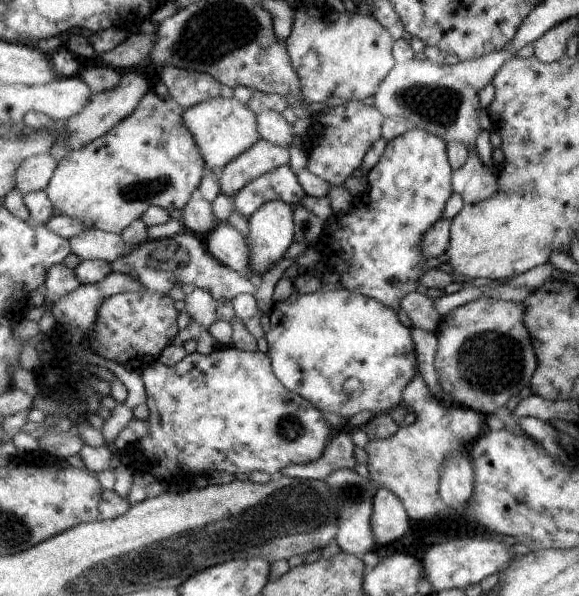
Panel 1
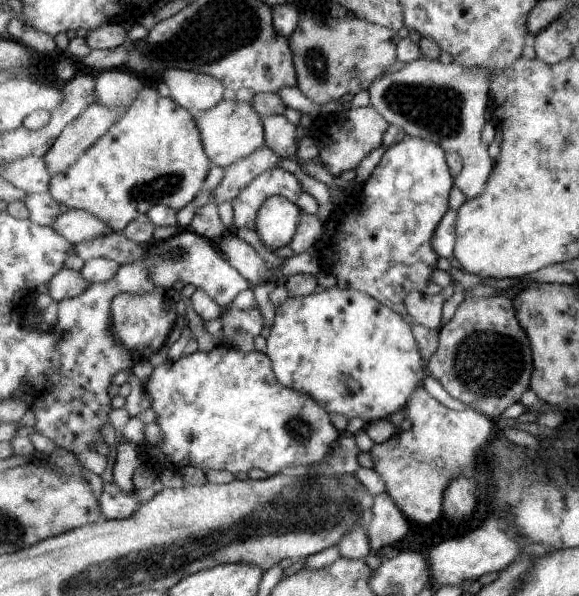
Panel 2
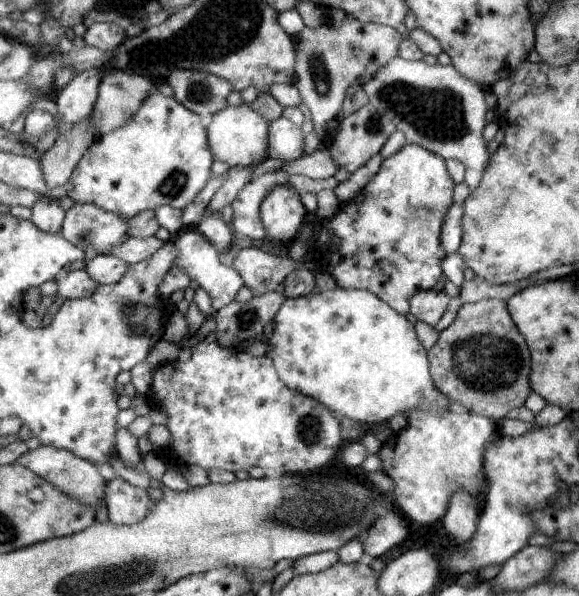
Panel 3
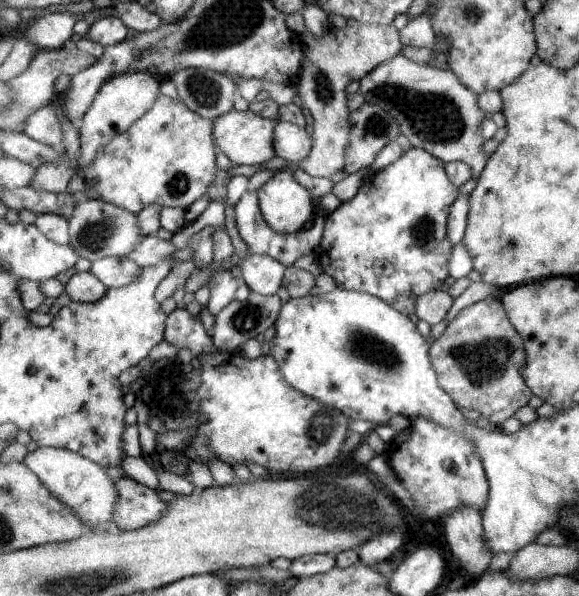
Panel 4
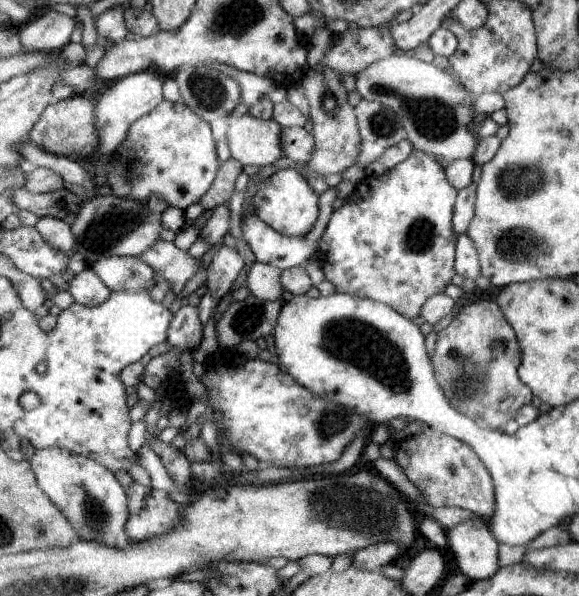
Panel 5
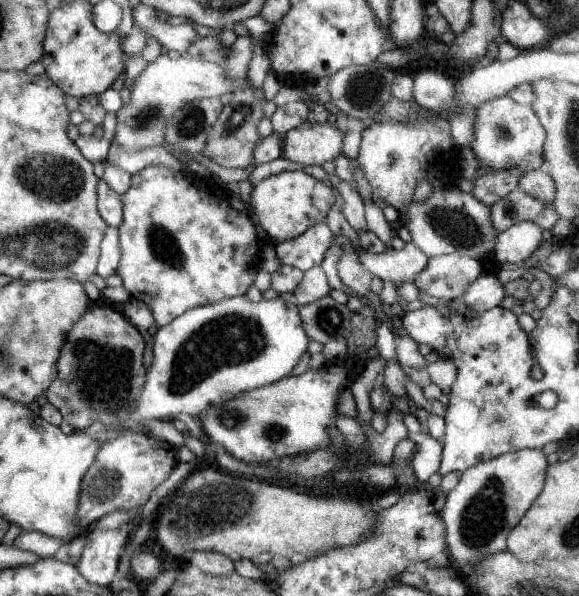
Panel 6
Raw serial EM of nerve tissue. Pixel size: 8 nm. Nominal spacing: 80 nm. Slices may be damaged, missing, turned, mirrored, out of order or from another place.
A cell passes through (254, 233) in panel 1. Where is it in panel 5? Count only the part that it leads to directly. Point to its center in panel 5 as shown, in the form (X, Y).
(286, 201)

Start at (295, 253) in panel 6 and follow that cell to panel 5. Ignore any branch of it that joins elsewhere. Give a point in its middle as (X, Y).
(268, 246)

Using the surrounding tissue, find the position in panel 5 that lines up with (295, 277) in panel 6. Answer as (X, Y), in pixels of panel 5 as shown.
(283, 277)

